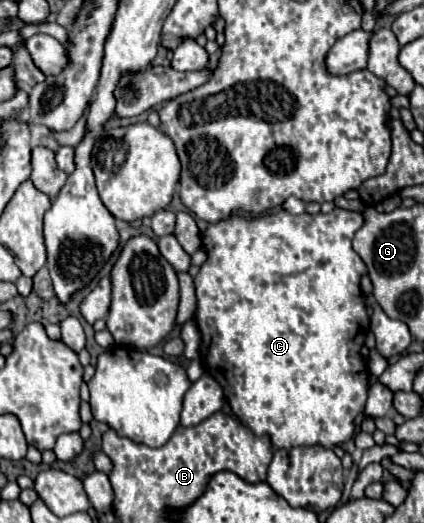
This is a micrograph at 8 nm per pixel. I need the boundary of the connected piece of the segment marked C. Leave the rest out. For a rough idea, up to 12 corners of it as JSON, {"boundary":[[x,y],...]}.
{"boundary":[[363,214],[201,230],[201,364],[273,450],[369,390]]}

